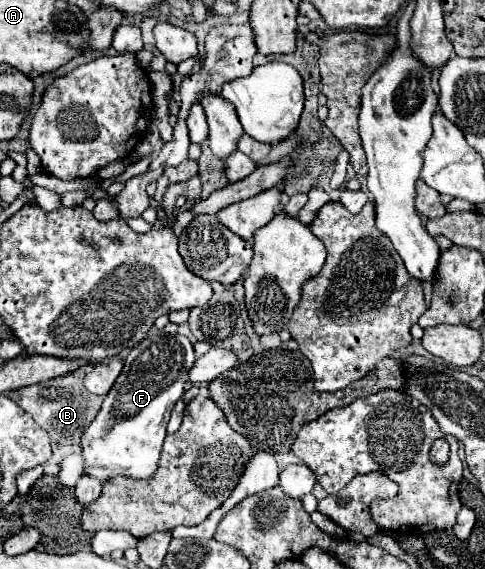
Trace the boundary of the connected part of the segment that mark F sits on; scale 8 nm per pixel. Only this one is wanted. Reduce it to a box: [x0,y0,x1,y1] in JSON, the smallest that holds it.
[83,326,195,482]

